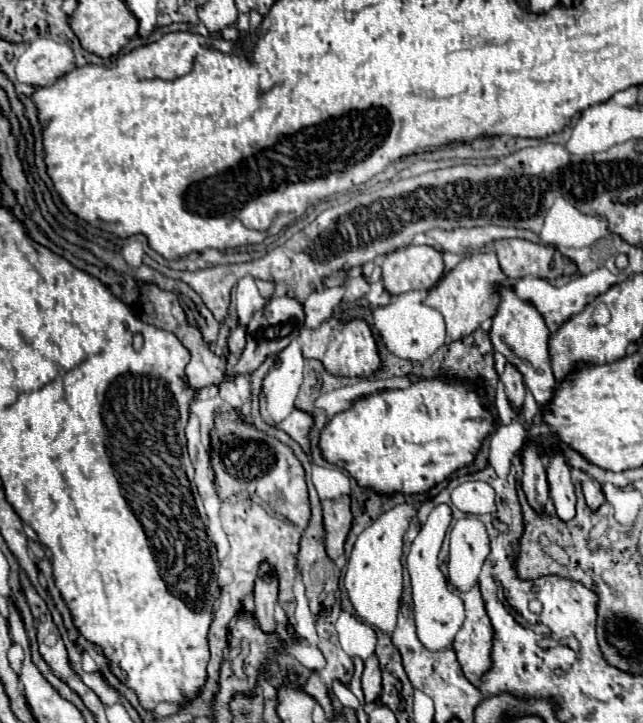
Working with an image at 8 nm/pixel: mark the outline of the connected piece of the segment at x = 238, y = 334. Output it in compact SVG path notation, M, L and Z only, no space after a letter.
M235 326L233 334L229 336L227 342L229 342L231 356L239 356L243 352L243 348L245 348L245 328L243 326Z

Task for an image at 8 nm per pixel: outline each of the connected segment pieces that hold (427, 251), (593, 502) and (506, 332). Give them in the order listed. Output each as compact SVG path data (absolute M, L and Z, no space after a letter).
M433 246L399 248L383 262L383 282L389 294L427 290L441 280L443 272L443 254Z
M583 480L581 486L583 486L583 494L585 494L585 500L587 500L587 506L591 510L597 510L605 502L603 490L599 488L599 484L595 480Z
M499 288L499 308L493 316L491 326L491 342L497 352L501 352L509 364L513 364L525 380L527 390L535 396L537 406L543 410L547 404L551 404L551 396L555 396L555 376L551 368L551 356L549 356L549 330L545 326L543 316L537 312L537 308L525 300L521 300L511 288Z

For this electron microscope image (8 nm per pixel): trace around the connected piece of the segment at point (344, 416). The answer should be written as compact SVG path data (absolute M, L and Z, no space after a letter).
M433 378L417 380L405 390L381 390L357 400L349 410L329 420L321 432L319 446L329 462L345 468L363 488L373 488L381 494L423 494L437 482L449 478L457 468L471 464L483 438L491 430L493 416L481 406L481 392L475 392L473 384Z

